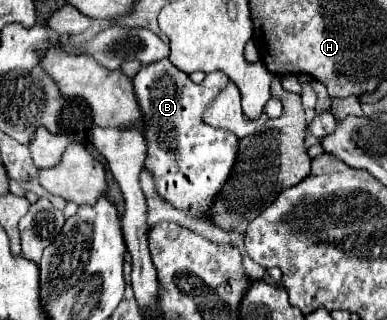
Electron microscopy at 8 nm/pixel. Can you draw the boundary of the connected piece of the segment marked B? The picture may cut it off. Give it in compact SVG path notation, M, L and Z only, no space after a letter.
M169 60L147 64L133 78L137 104L143 114L143 136L147 142L145 168L153 174L155 190L175 208L191 212L195 218L211 226L209 210L231 176L239 138L229 130L205 124L203 114L227 84L229 76L223 72L211 72L201 84L193 84L191 78Z

